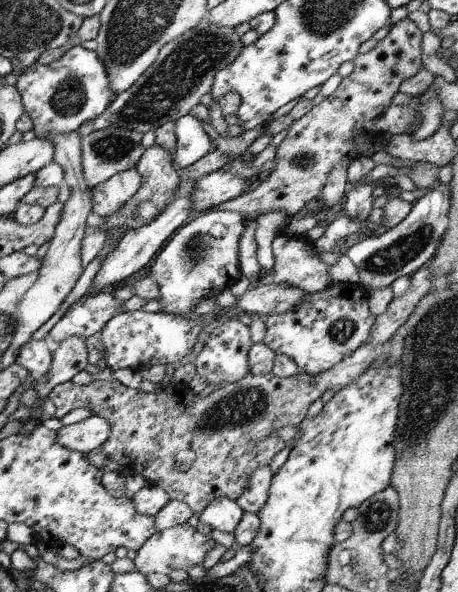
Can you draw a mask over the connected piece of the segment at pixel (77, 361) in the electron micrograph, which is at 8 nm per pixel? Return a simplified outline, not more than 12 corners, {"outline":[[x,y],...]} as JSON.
{"outline":[[71,335],[52,352],[50,369],[29,386],[42,401],[85,368],[85,339]]}

